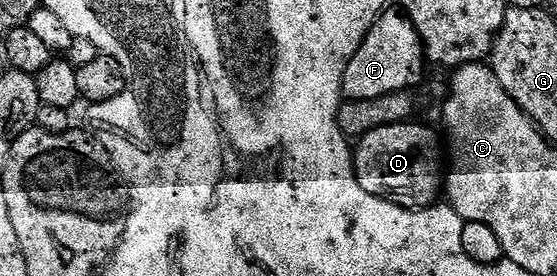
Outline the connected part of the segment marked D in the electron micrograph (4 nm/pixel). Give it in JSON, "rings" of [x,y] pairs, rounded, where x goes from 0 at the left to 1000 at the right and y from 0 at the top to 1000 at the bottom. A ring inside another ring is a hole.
{"rings":[[[716,446],[675,460],[675,475],[661,475],[652,496],[641,500],[634,529],[636,630],[661,692],[661,707],[684,714],[688,728],[700,728],[727,757],[768,757],[788,725],[790,688],[797,670],[797,554],[786,543],[786,496],[765,453],[745,446]]]}

